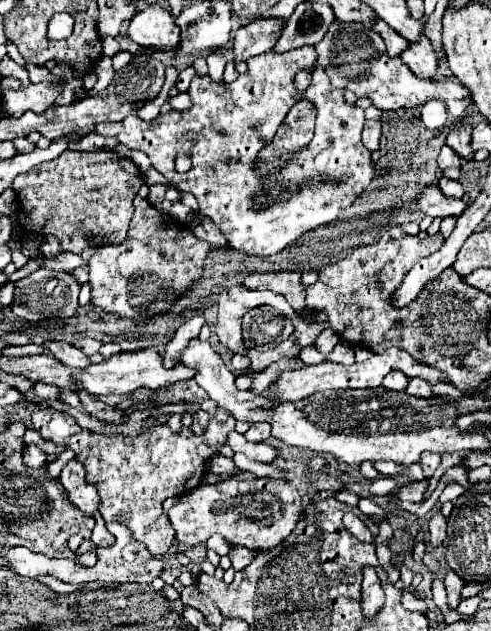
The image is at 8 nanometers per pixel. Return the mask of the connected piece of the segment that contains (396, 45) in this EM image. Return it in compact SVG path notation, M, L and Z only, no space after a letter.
M375 20L373 30L375 30L375 32L379 32L379 34L381 34L381 38L385 40L389 56L399 56L399 54L401 54L401 50L405 50L405 48L407 48L407 40L403 40L403 36L399 36L397 32L391 32L391 26L383 24L383 20Z

